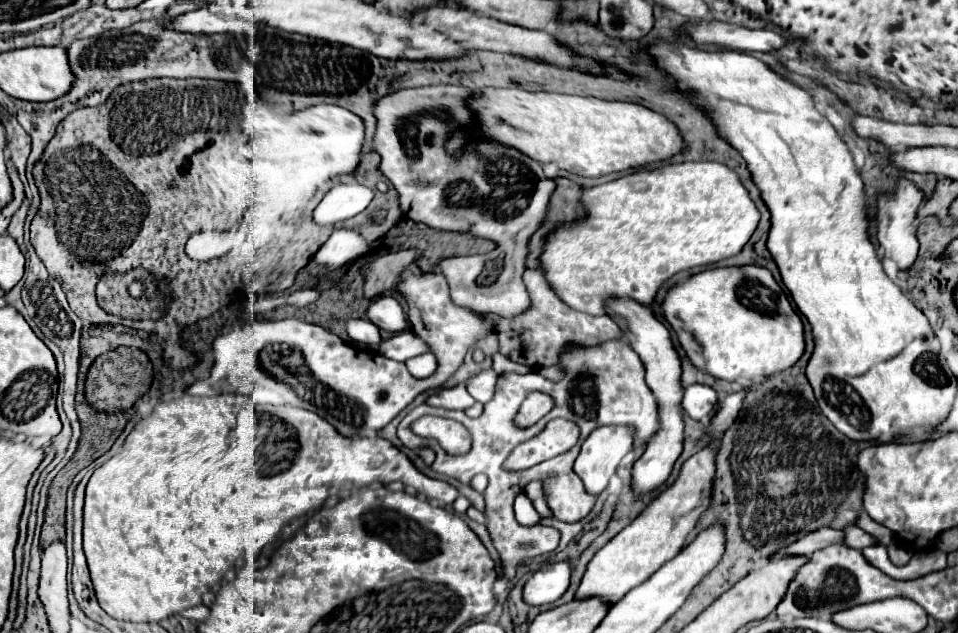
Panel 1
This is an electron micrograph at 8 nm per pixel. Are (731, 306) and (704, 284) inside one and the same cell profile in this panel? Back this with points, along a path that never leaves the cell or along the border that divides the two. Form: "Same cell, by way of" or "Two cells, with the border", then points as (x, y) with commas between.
Same cell, by way of (713, 301)

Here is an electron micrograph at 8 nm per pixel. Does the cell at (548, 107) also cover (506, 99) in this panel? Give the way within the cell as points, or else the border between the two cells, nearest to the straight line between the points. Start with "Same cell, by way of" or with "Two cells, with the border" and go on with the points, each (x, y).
Same cell, by way of (525, 113)

